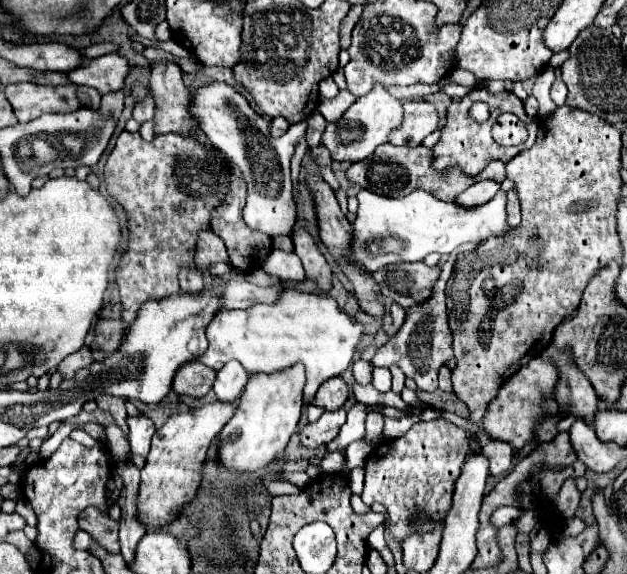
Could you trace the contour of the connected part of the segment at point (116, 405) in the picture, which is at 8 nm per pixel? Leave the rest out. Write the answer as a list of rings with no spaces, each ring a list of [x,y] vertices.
[[[101,395],[101,399],[97,401],[97,407],[99,407],[101,411],[111,413],[111,417],[115,419],[115,423],[117,423],[117,425],[123,429],[125,437],[129,435],[127,421],[125,421],[125,417],[127,417],[127,411],[125,411],[125,399],[121,399],[121,397],[109,397],[109,395]]]

